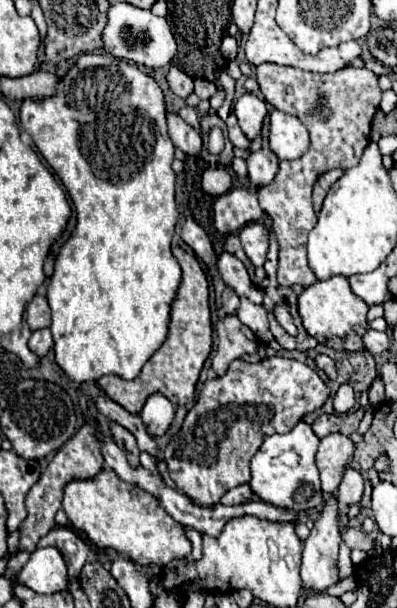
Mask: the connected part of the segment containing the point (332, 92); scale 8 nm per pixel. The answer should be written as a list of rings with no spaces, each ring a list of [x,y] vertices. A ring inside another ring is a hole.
[[[263,63],[257,67],[257,81],[267,103],[283,113],[299,117],[309,129],[309,151],[295,161],[281,161],[275,179],[259,187],[259,205],[273,219],[273,231],[285,241],[279,241],[279,285],[291,287],[295,283],[311,285],[313,271],[307,265],[307,235],[315,227],[317,213],[313,211],[311,189],[317,177],[331,169],[351,169],[359,163],[363,149],[369,145],[371,119],[379,107],[381,89],[375,73],[367,69],[343,69],[341,73],[309,73],[295,67]]]

